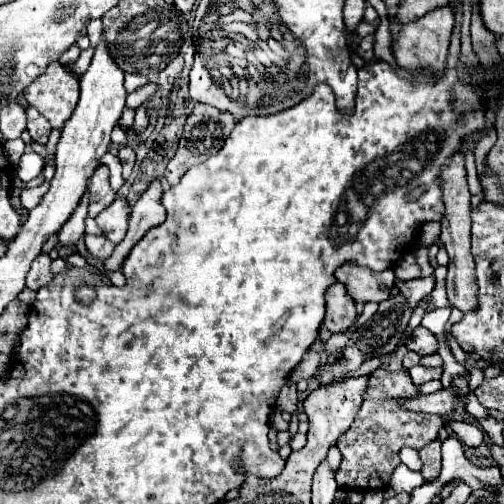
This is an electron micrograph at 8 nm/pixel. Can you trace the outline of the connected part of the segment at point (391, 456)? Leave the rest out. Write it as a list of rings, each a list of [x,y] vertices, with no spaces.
[[[378,368],[370,374],[362,408],[350,430],[338,440],[338,450],[342,454],[342,464],[336,472],[338,486],[356,490],[386,488],[392,470],[400,464],[400,448],[422,448],[438,436],[440,428],[446,428],[446,420],[438,414],[418,414],[404,410],[404,402],[416,398],[418,394],[420,392],[412,384],[406,370],[388,372],[384,368]]]

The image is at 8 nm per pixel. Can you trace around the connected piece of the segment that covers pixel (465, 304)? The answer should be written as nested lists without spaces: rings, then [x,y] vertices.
[[[458,152],[454,158],[450,158],[450,164],[440,172],[442,180],[442,190],[444,190],[444,218],[442,218],[442,234],[440,242],[444,244],[450,264],[448,264],[448,276],[446,276],[446,286],[448,286],[448,300],[454,308],[458,310],[474,310],[476,306],[476,282],[474,282],[474,260],[470,254],[470,190],[466,184],[466,170],[464,170],[464,156]]]

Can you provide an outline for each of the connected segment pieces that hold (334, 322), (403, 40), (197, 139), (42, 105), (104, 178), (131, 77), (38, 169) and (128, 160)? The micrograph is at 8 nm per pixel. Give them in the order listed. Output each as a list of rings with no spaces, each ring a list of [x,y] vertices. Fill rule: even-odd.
[[[336,282],[326,290],[326,318],[324,326],[330,332],[348,332],[356,320],[354,300],[346,294],[346,288]]]
[[[448,6],[434,8],[426,12],[422,18],[416,18],[414,22],[408,22],[400,28],[398,36],[392,40],[392,52],[398,66],[404,70],[416,72],[416,70],[434,70],[434,74],[442,72],[446,66],[446,54],[450,44],[450,34],[454,28],[454,14]]]
[[[196,104],[194,110],[192,110],[192,114],[188,116],[188,120],[186,120],[186,124],[184,124],[184,134],[182,134],[182,138],[180,138],[180,146],[178,146],[174,158],[172,158],[172,160],[168,162],[168,166],[166,166],[164,176],[168,178],[168,182],[170,182],[170,184],[178,184],[180,176],[182,176],[188,168],[196,166],[198,162],[204,162],[208,156],[216,154],[216,152],[222,148],[224,140],[230,136],[232,128],[234,128],[234,116],[232,116],[230,112],[218,110],[218,108],[210,106],[210,104]]]
[[[52,62],[26,90],[24,98],[34,106],[52,128],[62,128],[78,104],[78,76],[60,62]]]
[[[104,164],[98,166],[98,170],[94,172],[94,176],[90,178],[88,194],[90,194],[88,216],[92,216],[92,218],[96,218],[106,206],[110,206],[110,202],[114,202],[116,194],[112,192],[112,188],[108,184],[108,168]]]
[[[126,74],[126,90],[128,92],[134,92],[142,86],[148,84],[148,76],[142,76],[142,74]]]
[[[28,152],[28,154],[24,154],[20,158],[16,174],[18,174],[18,178],[22,182],[30,182],[30,180],[34,180],[34,178],[38,178],[42,174],[42,168],[44,168],[42,156],[38,156],[36,152]]]
[[[122,146],[122,148],[120,148],[118,158],[120,158],[120,162],[122,162],[122,178],[124,178],[124,180],[128,180],[130,172],[132,172],[132,168],[134,168],[136,154],[134,154],[134,150],[132,150],[130,146]]]

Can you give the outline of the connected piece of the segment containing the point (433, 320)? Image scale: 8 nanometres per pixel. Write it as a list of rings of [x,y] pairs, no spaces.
[[[436,308],[427,312],[421,321],[421,325],[433,332],[434,335],[441,335],[450,347],[449,337],[445,332],[446,322],[449,320],[452,308]]]

